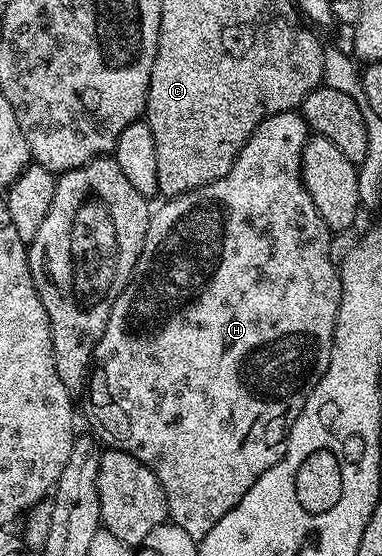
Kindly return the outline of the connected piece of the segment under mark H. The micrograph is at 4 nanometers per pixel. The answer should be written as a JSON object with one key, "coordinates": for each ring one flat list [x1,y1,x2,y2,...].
{"coordinates":[[286,110,280,114,269,116,253,131,249,136,249,140,240,148,239,154,235,158,233,168,229,168,229,172,225,176,221,176,215,182,198,186,196,190,186,190,184,194,176,194,168,197,166,201,164,201,167,202,164,206,158,207,156,205,151,212,151,219,147,225,145,240,143,241,143,247,141,248,139,259,135,265,135,271,133,271,131,278,127,281,127,287,123,289,121,296,117,296,117,300,109,312,109,324,105,324,105,332,101,336,99,343,95,345,93,369,89,375,91,403,87,406,88,412,91,413,91,426,95,429,95,431,93,431,94,437,98,439,104,447,125,452,129,456,141,460,141,464,145,464,150,468,153,472,153,476,157,476,157,480,165,492,168,519,179,525,189,536,196,540,204,538,209,532,209,528,213,528,213,524,217,524,217,520,221,520,221,516,225,516,225,512,229,512,233,509,241,500,241,496,245,496,245,492,249,492,249,488,253,488,253,484,256,480,265,472,269,472,269,468,273,468,273,464,277,464,277,460,283,458,283,453,287,447,287,434,291,431,291,425,297,420,297,416,301,412,305,400,309,400,309,392,313,392,313,388,317,388,321,376,325,376,325,368,329,368,329,356,333,348,337,312,341,304,341,280,339,279,336,259,331,253,332,231,327,229,325,220,321,220,321,216,317,212,317,208,313,204,313,200,309,196,309,192,305,188,303,177,301,176,301,156,303,155,303,149,305,148,308,137,309,127,302,113,294,110]]}

